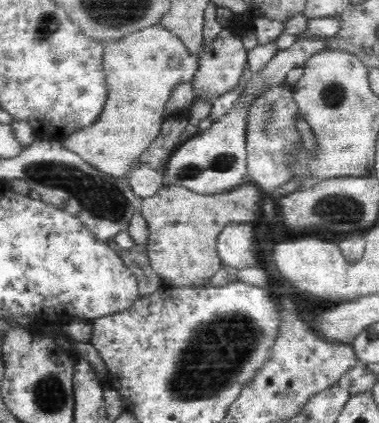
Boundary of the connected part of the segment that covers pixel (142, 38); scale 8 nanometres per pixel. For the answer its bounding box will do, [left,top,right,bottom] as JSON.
[60,23,199,177]

